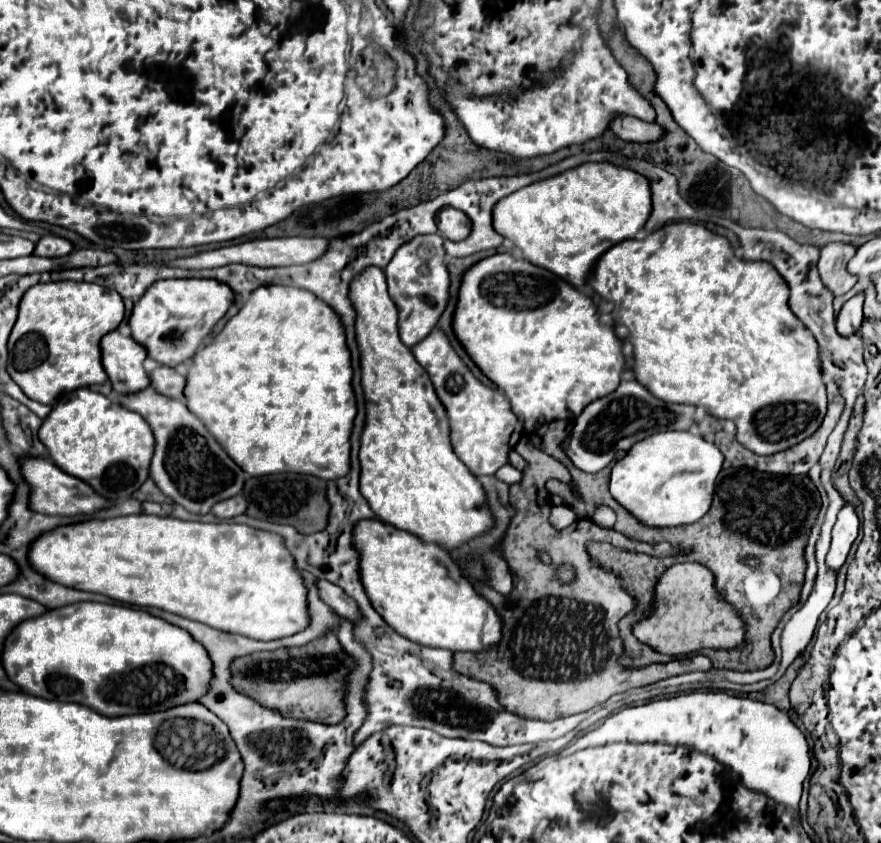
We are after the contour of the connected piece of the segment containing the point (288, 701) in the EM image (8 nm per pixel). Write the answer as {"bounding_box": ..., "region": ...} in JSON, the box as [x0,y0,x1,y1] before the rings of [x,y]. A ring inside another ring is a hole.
{"bounding_box":[230,632,352,724],"region":[[[326,632],[304,646],[254,652],[234,658],[230,664],[230,682],[236,692],[256,700],[264,708],[280,710],[280,714],[288,718],[338,724],[346,716],[342,690],[352,666],[352,656],[342,650],[332,632]]]}

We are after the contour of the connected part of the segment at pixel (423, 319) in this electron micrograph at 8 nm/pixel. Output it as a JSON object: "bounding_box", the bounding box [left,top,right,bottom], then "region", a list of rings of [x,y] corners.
{"bounding_box":[384,234,448,348],"region":[[[440,234],[416,236],[412,242],[400,246],[384,270],[390,296],[398,308],[400,338],[408,348],[430,334],[448,302],[448,270],[444,262],[442,242],[444,240]]]}

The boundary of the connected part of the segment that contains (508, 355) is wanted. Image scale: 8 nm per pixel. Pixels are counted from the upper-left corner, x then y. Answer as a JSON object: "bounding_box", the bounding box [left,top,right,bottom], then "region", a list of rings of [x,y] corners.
{"bounding_box":[452,254,624,430],"region":[[[492,254],[462,274],[458,304],[452,314],[452,330],[468,352],[472,362],[508,396],[514,414],[532,430],[536,424],[560,418],[576,418],[592,400],[616,390],[624,366],[620,340],[610,326],[600,324],[592,300],[556,274],[512,258],[510,254]]]}

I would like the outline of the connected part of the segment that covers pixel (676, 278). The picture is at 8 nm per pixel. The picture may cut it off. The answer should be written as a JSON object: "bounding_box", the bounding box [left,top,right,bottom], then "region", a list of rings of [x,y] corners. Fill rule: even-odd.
{"bounding_box":[590,222,826,456],"region":[[[672,222],[662,226],[660,230],[646,236],[646,240],[624,240],[616,244],[614,248],[606,250],[602,258],[594,264],[590,288],[600,294],[604,300],[614,304],[612,316],[618,322],[618,312],[622,324],[628,328],[628,342],[634,346],[634,376],[636,380],[650,390],[652,396],[660,398],[662,402],[674,402],[674,404],[692,404],[692,406],[704,406],[708,414],[716,418],[728,418],[736,422],[738,428],[738,442],[744,444],[748,450],[760,456],[782,452],[810,434],[816,432],[816,428],[822,424],[822,418],[826,414],[826,386],[820,378],[820,364],[818,364],[818,342],[808,334],[808,328],[792,314],[788,308],[788,284],[780,274],[776,274],[776,268],[768,262],[742,262],[734,256],[734,250],[730,242],[724,236],[718,236],[704,228],[702,224],[694,222]]]}

